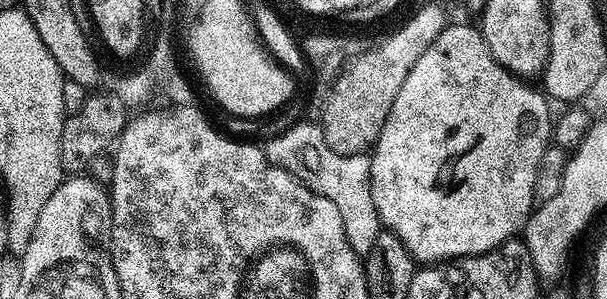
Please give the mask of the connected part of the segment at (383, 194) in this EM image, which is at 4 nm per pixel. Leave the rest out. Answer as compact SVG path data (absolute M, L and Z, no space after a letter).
M446 25L443 32L415 60L415 68L407 72L407 80L403 80L403 88L399 88L399 96L395 96L395 104L391 104L391 112L383 124L383 132L379 132L376 144L373 145L369 160L369 183L371 196L375 200L375 208L379 212L382 227L398 237L406 246L407 252L417 264L441 264L446 260L469 258L472 254L485 254L508 242L513 234L522 229L535 209L535 172L539 172L539 160L543 160L543 152L551 145L551 114L546 95L540 89L532 90L510 70L503 69L491 56L480 29L473 26Z

